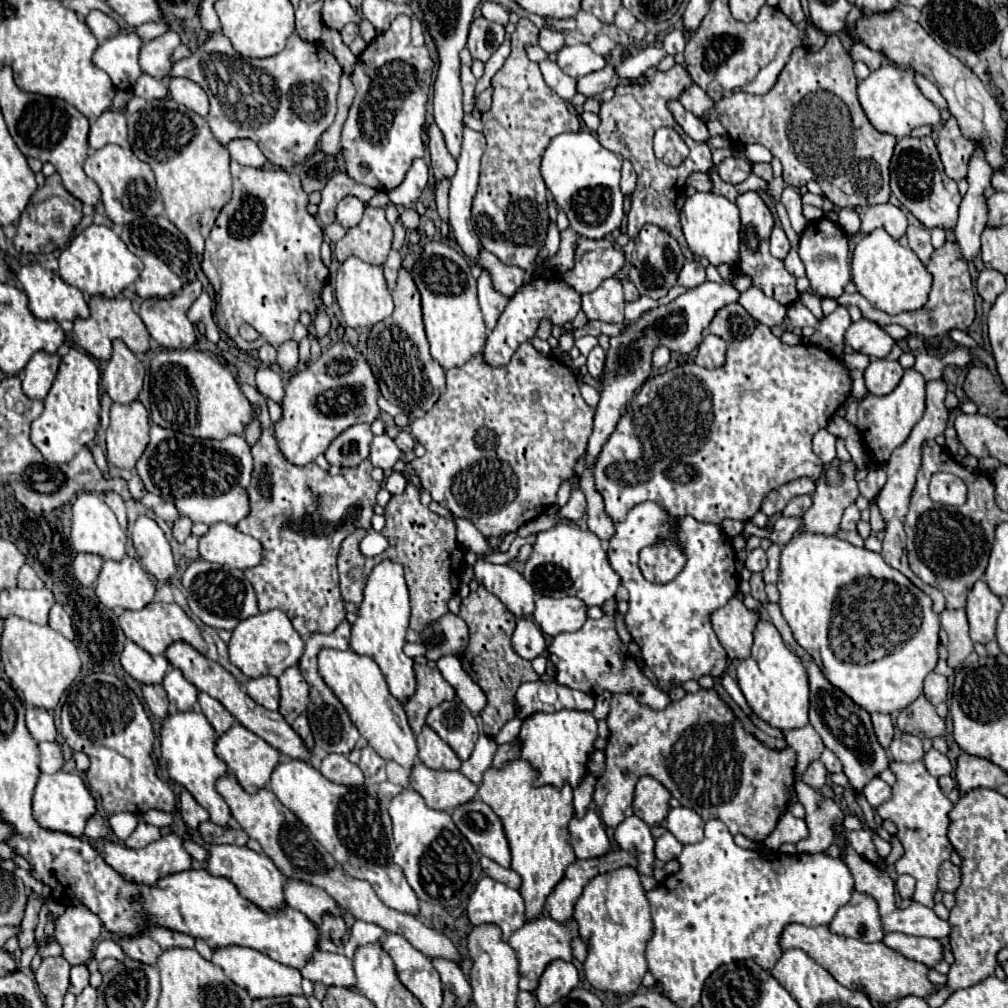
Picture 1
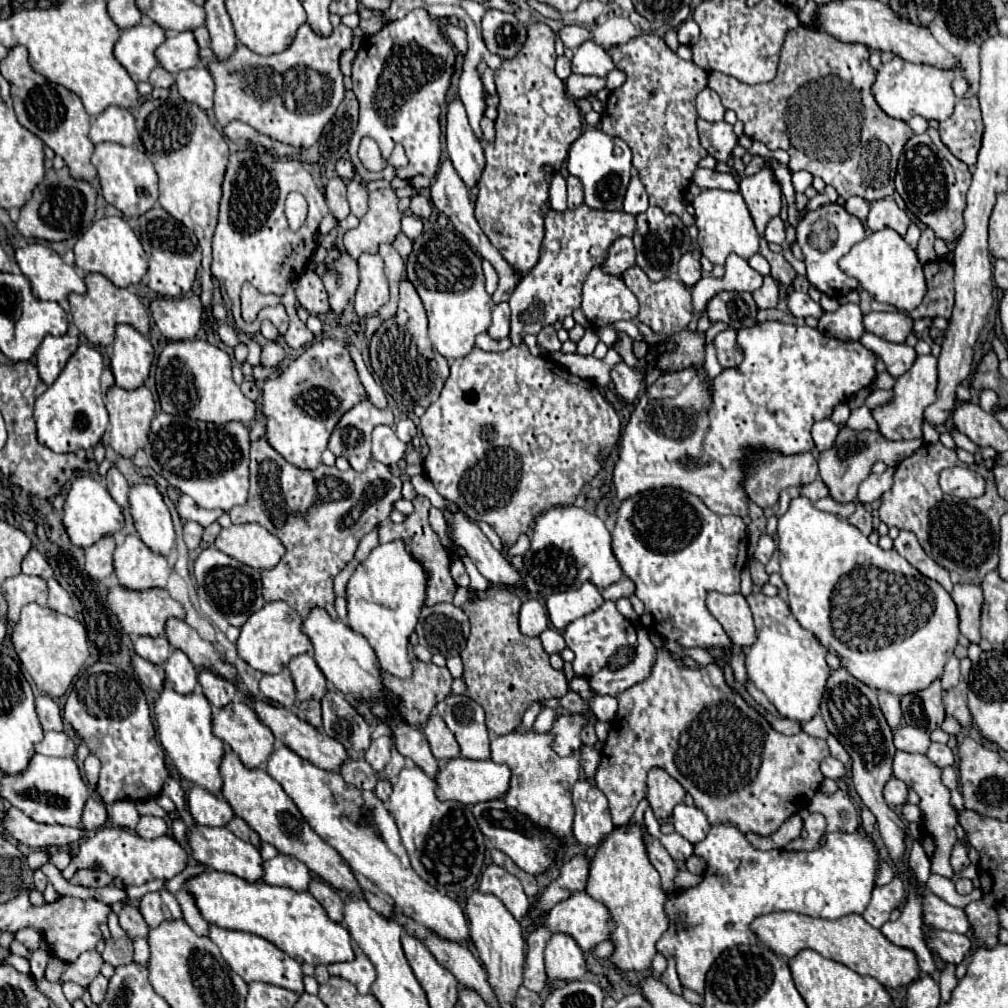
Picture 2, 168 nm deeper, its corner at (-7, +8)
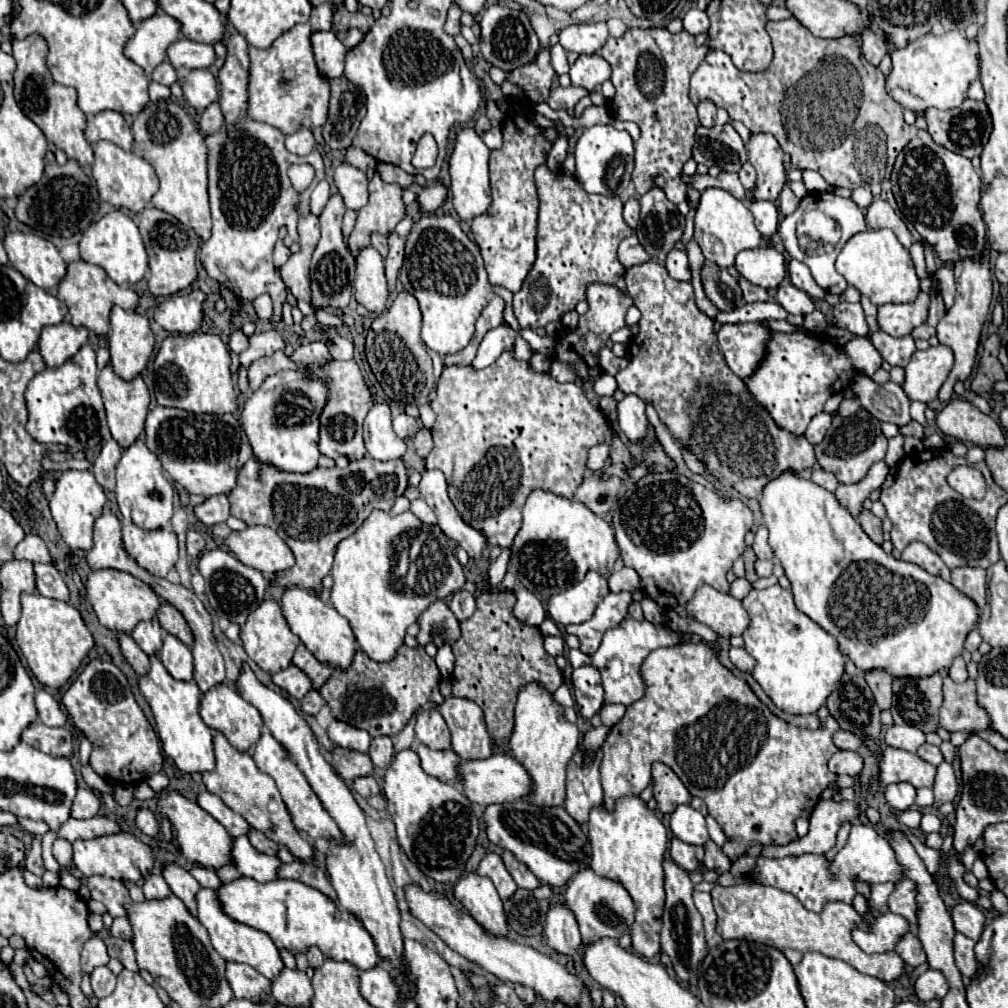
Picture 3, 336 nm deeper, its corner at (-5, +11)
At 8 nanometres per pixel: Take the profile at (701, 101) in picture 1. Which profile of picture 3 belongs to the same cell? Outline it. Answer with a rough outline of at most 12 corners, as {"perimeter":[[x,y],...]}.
{"perimeter":[[712,101],[698,105],[702,127],[714,127],[716,105]]}

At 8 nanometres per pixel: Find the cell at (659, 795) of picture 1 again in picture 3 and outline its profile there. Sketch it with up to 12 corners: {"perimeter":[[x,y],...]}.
{"perimeter":[[654,763],[654,797],[662,813],[692,795],[668,765]]}

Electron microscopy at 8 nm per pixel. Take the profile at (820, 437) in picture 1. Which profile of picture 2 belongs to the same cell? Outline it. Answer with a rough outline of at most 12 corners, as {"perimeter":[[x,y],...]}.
{"perimeter":[[832,420],[816,422],[812,428],[816,450],[832,448],[840,426]]}

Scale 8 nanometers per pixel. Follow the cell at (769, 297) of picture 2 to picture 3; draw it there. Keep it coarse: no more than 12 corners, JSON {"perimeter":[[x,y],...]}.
{"perimeter":[[735,267],[726,270],[738,280],[746,303],[768,301],[766,289],[746,281]]}

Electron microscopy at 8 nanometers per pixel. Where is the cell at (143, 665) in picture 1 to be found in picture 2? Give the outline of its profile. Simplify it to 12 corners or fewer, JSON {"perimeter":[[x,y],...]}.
{"perimeter":[[138,636],[134,650],[160,666],[172,652],[166,636]]}

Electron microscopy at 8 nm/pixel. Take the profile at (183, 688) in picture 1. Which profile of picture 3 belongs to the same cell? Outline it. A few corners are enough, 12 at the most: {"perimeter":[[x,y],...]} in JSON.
{"perimeter":[[164,635],[160,661],[174,679],[192,681],[192,651]]}

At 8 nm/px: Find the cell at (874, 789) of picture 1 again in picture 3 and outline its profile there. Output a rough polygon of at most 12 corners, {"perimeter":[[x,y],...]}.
{"perimeter":[[906,783],[886,787],[886,801],[898,811],[914,805],[916,787]]}

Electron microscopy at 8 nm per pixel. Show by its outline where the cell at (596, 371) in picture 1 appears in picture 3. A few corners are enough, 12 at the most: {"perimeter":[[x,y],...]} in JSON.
{"perimeter":[[636,395],[618,403],[618,425],[630,443],[650,429],[646,403]]}

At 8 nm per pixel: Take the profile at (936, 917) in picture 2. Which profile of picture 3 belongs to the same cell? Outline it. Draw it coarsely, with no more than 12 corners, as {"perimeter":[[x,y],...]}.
{"perimeter":[[974,903],[952,909],[956,931],[978,941],[984,911]]}

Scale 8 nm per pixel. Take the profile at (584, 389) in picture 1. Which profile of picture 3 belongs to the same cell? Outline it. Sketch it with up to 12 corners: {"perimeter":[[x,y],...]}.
{"perimeter":[[522,337],[516,339],[514,359],[528,361],[530,345]]}

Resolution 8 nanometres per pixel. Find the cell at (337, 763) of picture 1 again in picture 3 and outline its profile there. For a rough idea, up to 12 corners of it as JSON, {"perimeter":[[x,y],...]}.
{"perimeter":[[358,777],[354,789],[362,797],[380,793],[374,777]]}

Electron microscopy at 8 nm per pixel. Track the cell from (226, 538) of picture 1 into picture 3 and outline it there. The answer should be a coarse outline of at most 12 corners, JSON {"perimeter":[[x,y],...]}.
{"perimeter":[[270,527],[234,531],[224,545],[268,577],[294,565]]}

